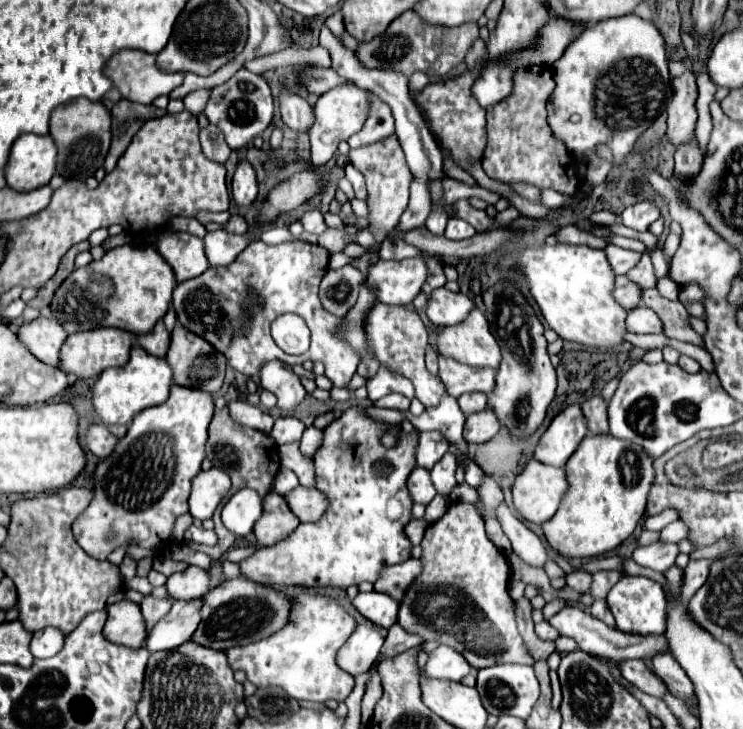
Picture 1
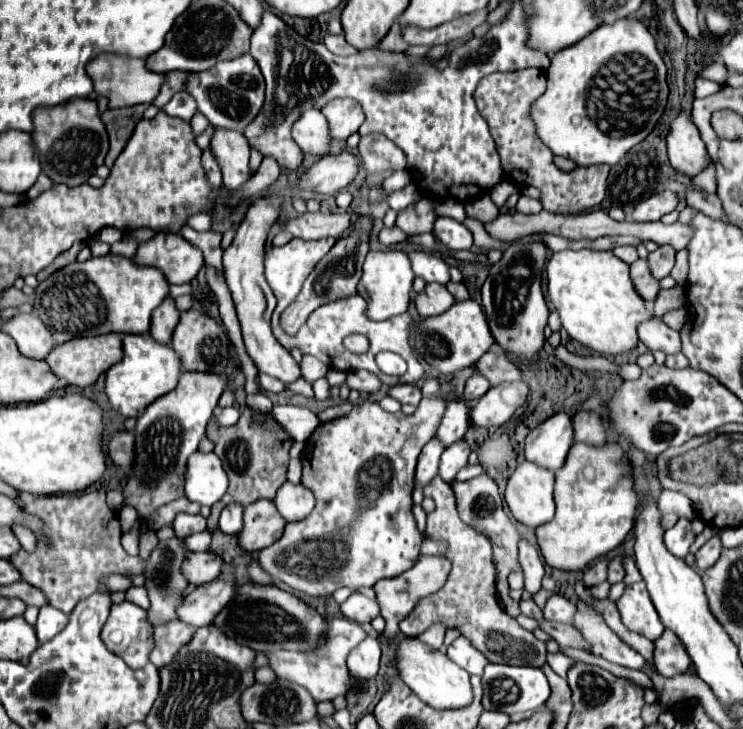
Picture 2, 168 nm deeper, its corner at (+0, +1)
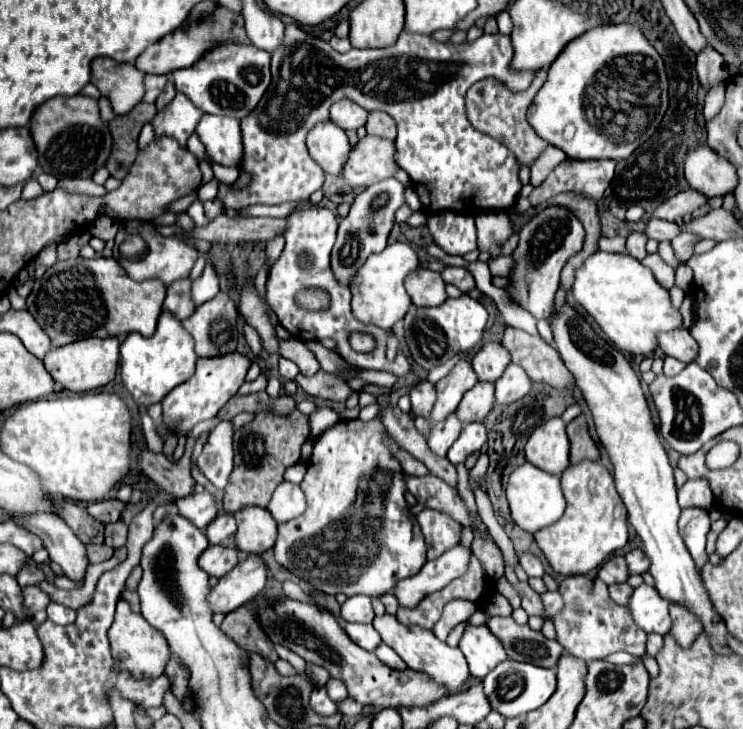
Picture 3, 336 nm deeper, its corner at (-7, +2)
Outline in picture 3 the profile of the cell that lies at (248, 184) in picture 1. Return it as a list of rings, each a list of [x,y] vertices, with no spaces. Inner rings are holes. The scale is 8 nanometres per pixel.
[[[204,115],[196,127],[196,133],[214,163],[240,169],[240,161],[244,159],[244,143],[240,141],[240,123],[236,119],[220,115]]]

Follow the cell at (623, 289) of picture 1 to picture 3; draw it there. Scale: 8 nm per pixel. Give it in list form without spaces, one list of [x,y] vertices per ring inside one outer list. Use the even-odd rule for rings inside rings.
[[[658,253],[646,255],[644,261],[642,261],[642,265],[646,265],[646,267],[654,273],[656,281],[658,281],[664,289],[672,289],[672,287],[674,287],[674,267],[670,267],[668,263],[664,263]]]

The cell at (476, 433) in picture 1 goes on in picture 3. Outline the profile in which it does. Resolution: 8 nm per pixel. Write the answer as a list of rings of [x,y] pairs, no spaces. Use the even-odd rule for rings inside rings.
[[[510,363],[504,375],[496,381],[496,405],[510,405],[526,397],[532,389],[532,383],[522,367]]]

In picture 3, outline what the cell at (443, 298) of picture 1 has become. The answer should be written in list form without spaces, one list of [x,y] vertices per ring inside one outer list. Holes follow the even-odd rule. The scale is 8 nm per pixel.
[[[416,269],[406,279],[406,291],[416,307],[438,307],[448,299],[444,279],[428,269]]]

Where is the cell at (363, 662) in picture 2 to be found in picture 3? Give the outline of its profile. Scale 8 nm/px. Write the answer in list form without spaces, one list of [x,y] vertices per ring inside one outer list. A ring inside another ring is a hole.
[[[380,643],[380,645],[376,647],[376,657],[378,657],[384,665],[388,665],[388,667],[392,667],[392,669],[398,669],[398,671],[406,669],[404,661],[402,661],[402,659],[394,653],[394,649],[390,649],[386,643]]]

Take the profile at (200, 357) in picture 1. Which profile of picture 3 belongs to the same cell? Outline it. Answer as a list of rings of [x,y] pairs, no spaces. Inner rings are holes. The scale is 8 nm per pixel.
[[[226,291],[196,307],[182,325],[194,337],[198,357],[222,357],[236,351],[238,311]]]

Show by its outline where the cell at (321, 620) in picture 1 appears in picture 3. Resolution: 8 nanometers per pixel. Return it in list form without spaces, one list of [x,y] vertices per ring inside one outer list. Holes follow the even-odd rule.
[[[346,623],[346,633],[348,633],[348,637],[352,637],[352,641],[356,645],[360,645],[362,649],[368,649],[368,651],[374,651],[378,647],[378,643],[382,641],[372,625]]]

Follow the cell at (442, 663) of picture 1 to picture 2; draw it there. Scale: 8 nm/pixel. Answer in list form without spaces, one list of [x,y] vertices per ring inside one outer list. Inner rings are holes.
[[[459,636],[449,648],[447,648],[447,656],[459,664],[463,670],[467,670],[469,674],[481,676],[483,668],[489,664],[489,660],[485,658],[483,652],[479,652],[471,640],[467,640],[465,636]]]

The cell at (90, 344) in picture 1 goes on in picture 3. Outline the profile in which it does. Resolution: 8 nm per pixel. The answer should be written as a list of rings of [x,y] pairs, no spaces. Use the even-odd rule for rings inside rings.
[[[106,337],[106,339],[82,339],[64,347],[52,349],[44,357],[44,365],[48,373],[54,377],[56,383],[60,383],[66,391],[72,393],[86,393],[94,391],[98,387],[108,385],[118,369],[118,345],[120,341],[116,337]]]

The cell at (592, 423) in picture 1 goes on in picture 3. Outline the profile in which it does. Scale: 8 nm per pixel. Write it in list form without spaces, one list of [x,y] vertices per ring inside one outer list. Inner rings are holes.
[[[578,415],[574,421],[570,421],[566,431],[568,431],[568,439],[570,439],[570,463],[578,463],[584,459],[592,459],[592,461],[600,459],[598,445],[590,437],[584,415]]]

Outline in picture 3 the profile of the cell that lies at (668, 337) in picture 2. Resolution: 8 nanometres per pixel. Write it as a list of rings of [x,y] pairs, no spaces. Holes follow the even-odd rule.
[[[686,327],[668,331],[668,333],[660,333],[658,347],[664,351],[664,355],[670,355],[684,363],[692,363],[698,355],[698,343]]]

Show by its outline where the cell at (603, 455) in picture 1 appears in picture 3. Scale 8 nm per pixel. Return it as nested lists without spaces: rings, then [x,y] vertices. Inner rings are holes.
[[[580,461],[578,465],[570,465],[562,473],[562,491],[566,497],[566,513],[550,527],[540,529],[534,533],[534,539],[542,553],[546,555],[550,567],[558,575],[586,575],[588,571],[596,569],[612,551],[622,549],[628,543],[628,515],[626,507],[614,487],[614,477],[612,473],[598,461]]]

